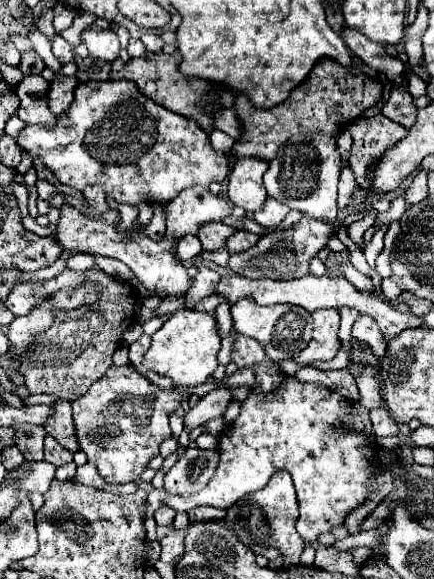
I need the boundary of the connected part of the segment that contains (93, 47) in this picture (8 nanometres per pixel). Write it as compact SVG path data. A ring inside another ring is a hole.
M87 28L81 34L81 40L87 44L89 54L95 58L101 58L105 62L113 62L119 56L119 40L113 30Z

